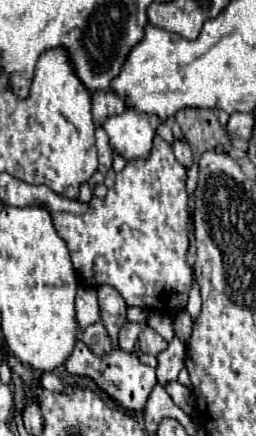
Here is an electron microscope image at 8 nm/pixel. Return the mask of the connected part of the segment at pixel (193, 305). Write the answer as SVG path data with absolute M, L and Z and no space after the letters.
M193 274L193 288L189 290L187 312L191 314L193 320L197 320L197 312L201 312L201 292L199 292L199 284L197 284L197 276L195 274Z

